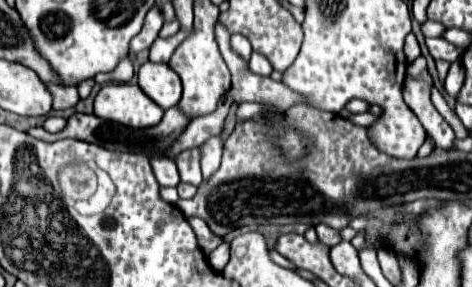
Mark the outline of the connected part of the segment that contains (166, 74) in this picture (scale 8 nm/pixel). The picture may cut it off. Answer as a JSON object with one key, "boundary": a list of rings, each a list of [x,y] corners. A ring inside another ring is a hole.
{"boundary":[[[144,63],[138,71],[138,87],[164,111],[178,105],[182,97],[182,81],[166,63]]]}

